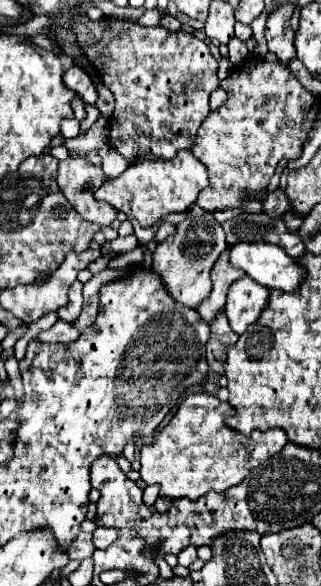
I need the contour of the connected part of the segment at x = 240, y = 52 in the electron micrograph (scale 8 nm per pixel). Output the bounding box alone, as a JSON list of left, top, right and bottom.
[227,38,249,66]

